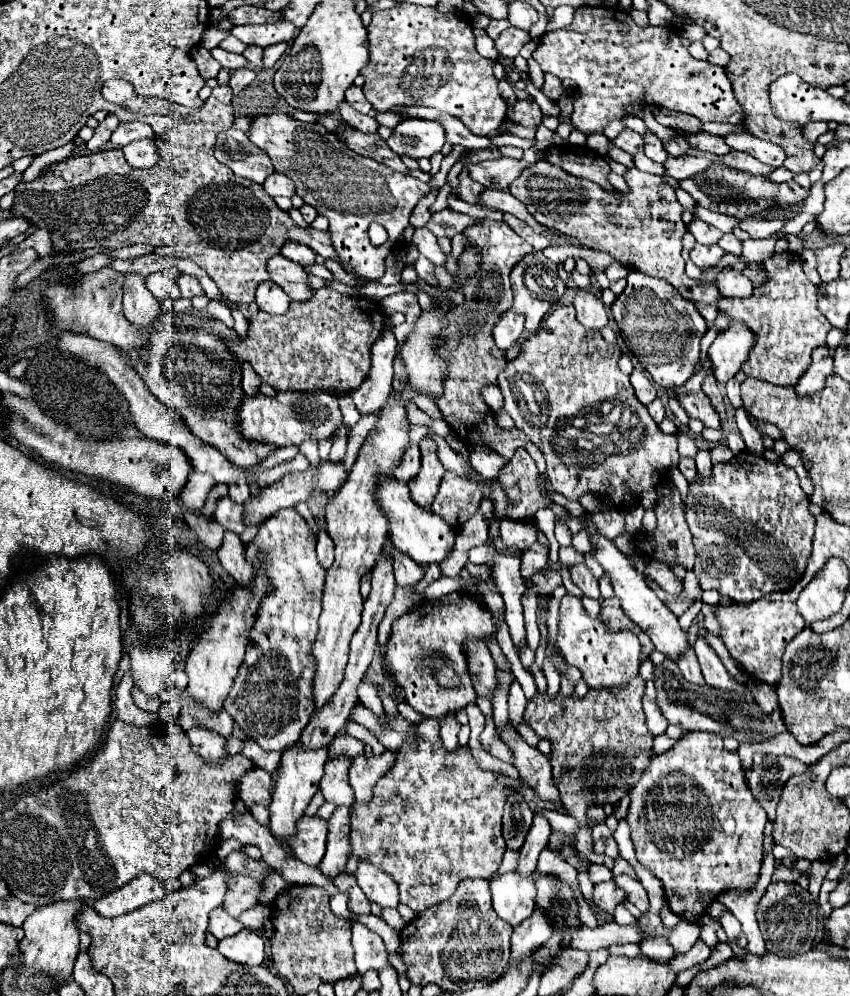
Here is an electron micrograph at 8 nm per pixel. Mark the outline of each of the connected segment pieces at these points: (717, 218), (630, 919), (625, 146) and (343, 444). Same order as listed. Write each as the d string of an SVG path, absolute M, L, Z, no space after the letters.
M698 205L695 206L693 211L693 217L701 219L707 222L711 226L715 226L723 233L729 233L734 227L738 225L742 220L738 220L735 217L730 217L724 214L712 212Z
M619 904L614 910L614 920L621 926L627 926L627 924L635 922L635 917L623 905Z
M625 128L625 130L613 140L613 144L615 144L617 148L625 150L625 152L631 154L631 156L643 152L643 136L637 134L637 132L633 132L633 130L629 130L629 128Z
M342 425L337 429L337 434L331 447L331 452L327 460L331 462L341 462L346 454L347 449L347 427Z

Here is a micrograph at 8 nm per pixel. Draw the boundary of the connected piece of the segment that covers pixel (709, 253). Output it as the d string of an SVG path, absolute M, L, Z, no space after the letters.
M695 244L695 248L691 250L691 260L701 266L717 266L717 262L721 260L723 250L719 248L719 244L711 244L711 246L703 246L703 244Z

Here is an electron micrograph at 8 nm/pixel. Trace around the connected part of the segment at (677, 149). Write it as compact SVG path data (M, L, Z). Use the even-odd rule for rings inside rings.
M677 136L677 138L671 140L671 142L665 142L665 146L667 146L667 152L669 152L671 156L675 156L675 158L685 156L685 154L689 152L689 144L687 144L687 140L685 140L683 136Z

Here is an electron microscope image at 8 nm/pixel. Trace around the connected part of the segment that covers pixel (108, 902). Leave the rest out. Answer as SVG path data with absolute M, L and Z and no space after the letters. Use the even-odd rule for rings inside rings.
M139 874L135 880L127 882L123 888L97 900L95 910L105 918L115 918L115 916L133 912L145 904L157 902L165 894L167 894L167 888L163 886L161 880L157 880L155 876Z

